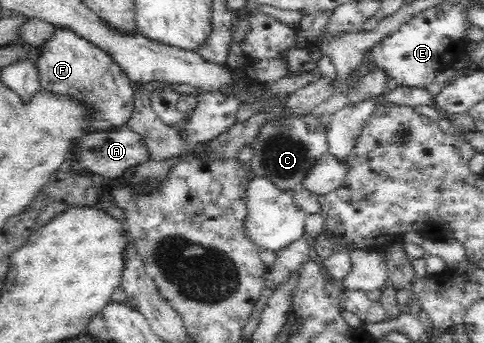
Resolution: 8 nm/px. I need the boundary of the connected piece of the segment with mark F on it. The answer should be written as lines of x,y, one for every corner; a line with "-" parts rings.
56,26
39,48
35,58
39,81
44,89
54,93
70,93
84,103
94,105
96,114
90,116
90,132
107,131
122,126
132,116
135,89
128,75
102,47
78,35
68,27

